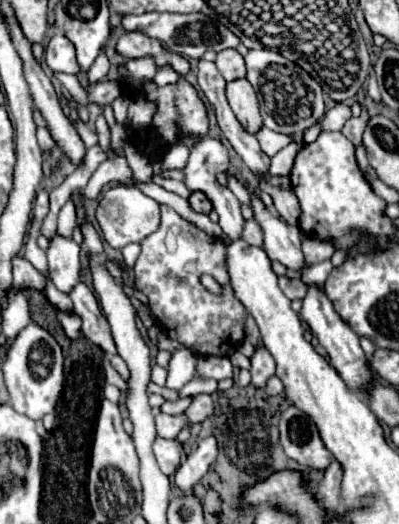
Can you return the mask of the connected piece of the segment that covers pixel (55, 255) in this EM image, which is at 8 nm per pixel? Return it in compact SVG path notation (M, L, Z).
M54 234L46 254L48 254L52 282L56 284L58 290L70 292L70 288L74 288L74 284L78 284L80 246L72 238Z

